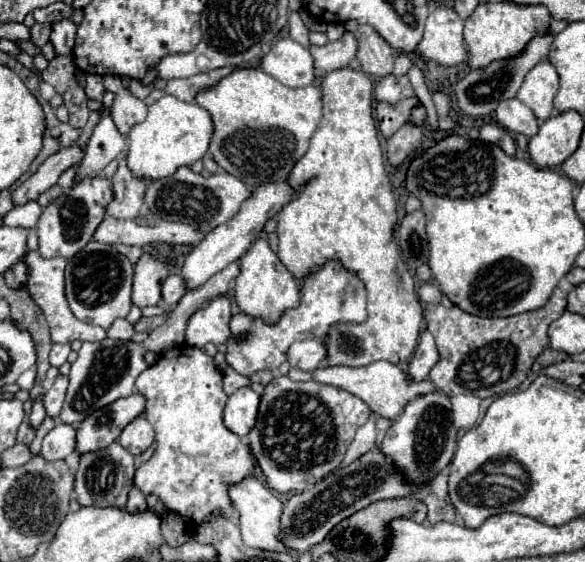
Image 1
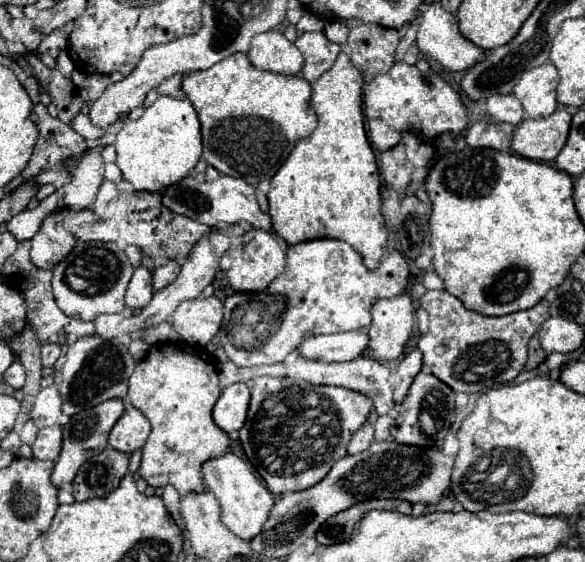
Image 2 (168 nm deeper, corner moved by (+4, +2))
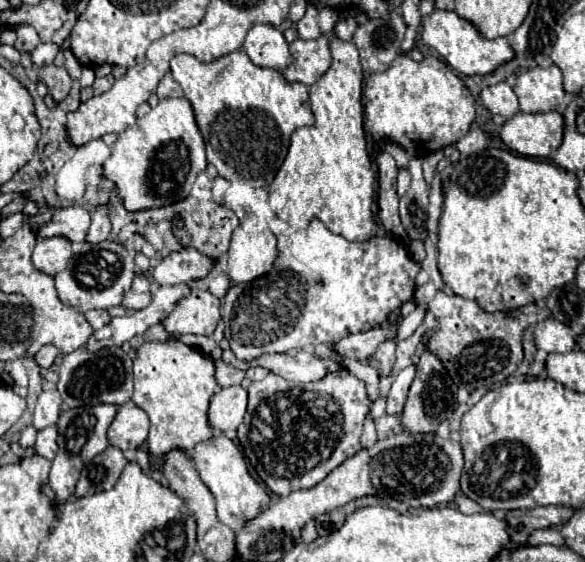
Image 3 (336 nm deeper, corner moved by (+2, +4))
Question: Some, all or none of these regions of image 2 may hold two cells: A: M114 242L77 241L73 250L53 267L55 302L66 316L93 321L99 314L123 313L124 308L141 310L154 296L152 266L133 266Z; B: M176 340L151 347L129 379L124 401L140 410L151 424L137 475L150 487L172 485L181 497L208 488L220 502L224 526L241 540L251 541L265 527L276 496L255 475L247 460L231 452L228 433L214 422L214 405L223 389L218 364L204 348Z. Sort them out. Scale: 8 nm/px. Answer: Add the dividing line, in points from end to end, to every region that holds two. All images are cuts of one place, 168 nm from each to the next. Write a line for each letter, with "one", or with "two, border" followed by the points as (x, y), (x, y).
A: two, border (135, 267), (124, 292), (124, 303), (127, 306)
B: two, border (230, 452), (211, 457), (203, 465), (203, 481), (207, 487)

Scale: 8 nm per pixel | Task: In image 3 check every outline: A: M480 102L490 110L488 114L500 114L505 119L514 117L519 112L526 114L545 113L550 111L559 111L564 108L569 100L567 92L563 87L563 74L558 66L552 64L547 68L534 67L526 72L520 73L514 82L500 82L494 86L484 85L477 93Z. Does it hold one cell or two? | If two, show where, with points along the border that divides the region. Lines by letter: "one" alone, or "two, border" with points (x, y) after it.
A: two, border (512, 82), (513, 92), (517, 98), (520, 111)

